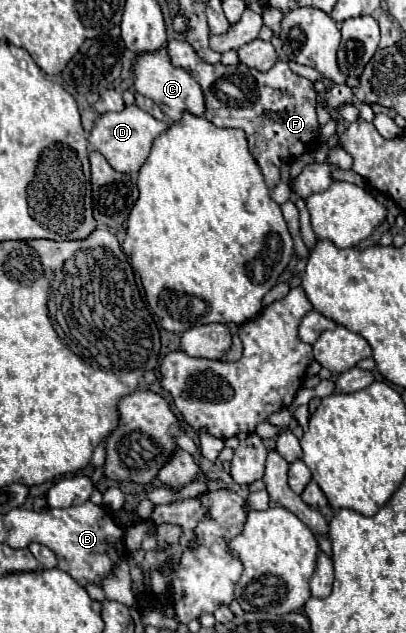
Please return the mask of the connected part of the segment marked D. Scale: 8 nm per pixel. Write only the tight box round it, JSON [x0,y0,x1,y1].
[89,106,167,174]

